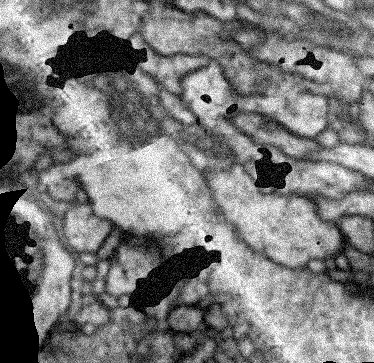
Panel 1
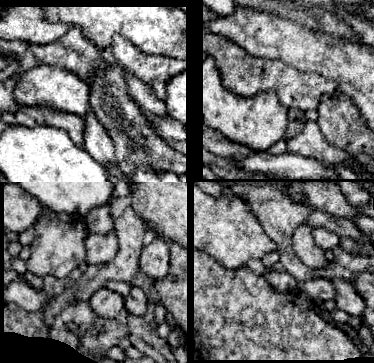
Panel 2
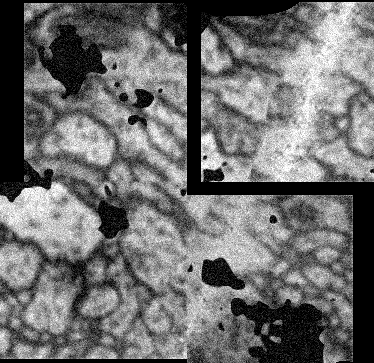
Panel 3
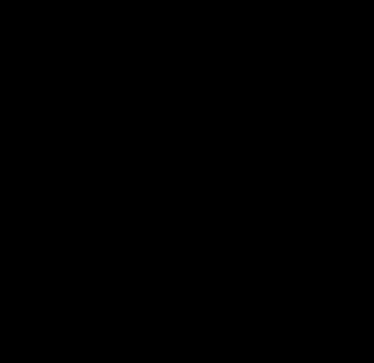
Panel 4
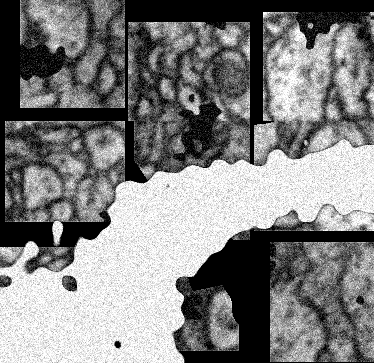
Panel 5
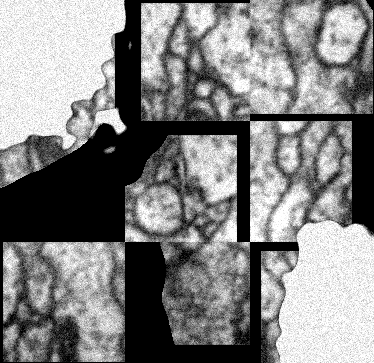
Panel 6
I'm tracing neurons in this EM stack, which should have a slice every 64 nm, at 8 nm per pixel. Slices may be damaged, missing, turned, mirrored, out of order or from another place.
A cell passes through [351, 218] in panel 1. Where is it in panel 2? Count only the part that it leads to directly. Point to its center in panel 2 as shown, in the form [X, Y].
[304, 245]

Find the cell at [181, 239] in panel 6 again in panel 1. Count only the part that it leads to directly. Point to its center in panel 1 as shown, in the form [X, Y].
[136, 267]

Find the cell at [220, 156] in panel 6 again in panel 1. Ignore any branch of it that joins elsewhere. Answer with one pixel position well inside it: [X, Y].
[126, 184]

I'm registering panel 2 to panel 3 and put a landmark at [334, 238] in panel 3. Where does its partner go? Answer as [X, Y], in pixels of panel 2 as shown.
[327, 219]

